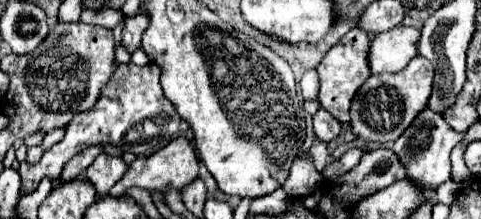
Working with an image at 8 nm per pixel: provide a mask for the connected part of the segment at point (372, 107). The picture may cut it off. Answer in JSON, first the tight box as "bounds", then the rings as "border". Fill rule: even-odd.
{"bounds":[352,57,434,141],"border":[[[414,57],[398,73],[380,73],[378,77],[370,75],[370,79],[362,85],[362,89],[358,89],[352,101],[352,133],[364,141],[396,141],[396,137],[400,137],[410,127],[416,115],[426,109],[432,91],[432,81],[434,67],[424,57]]]}

